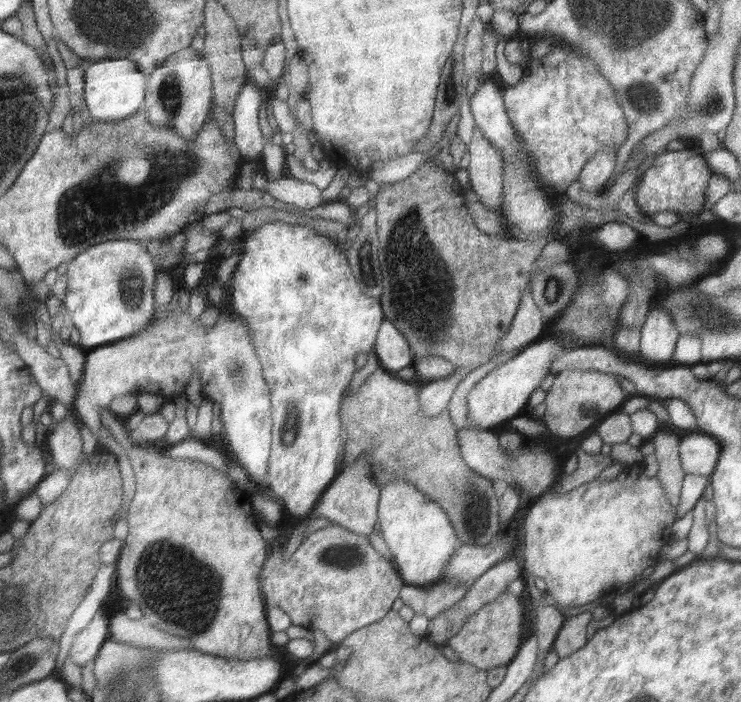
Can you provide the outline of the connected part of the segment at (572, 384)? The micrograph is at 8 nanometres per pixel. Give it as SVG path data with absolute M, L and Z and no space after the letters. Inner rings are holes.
M564 370L556 375L551 390L545 399L545 416L542 421L550 433L564 438L574 438L592 428L602 418L616 412L618 406L626 403L628 395L618 384L618 378L595 370Z

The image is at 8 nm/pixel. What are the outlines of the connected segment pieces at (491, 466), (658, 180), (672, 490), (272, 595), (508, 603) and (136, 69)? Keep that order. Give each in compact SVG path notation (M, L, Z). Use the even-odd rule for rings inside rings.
M462 428L458 432L458 444L462 457L465 458L466 465L470 469L493 481L505 480L509 485L513 485L521 491L524 490L532 501L546 493L562 474L560 473L560 460L550 450L538 452L533 444L527 448L523 446L518 454L511 456L499 446L498 434L494 434L494 432Z
M689 147L679 151L668 151L657 156L653 165L644 173L636 190L636 202L646 218L666 210L705 216L704 198L716 174L711 167L709 157L700 150L696 151Z
M658 430L649 440L655 447L656 459L660 465L657 472L662 488L666 490L666 496L672 504L672 510L676 513L680 504L680 492L685 477L685 472L681 468L679 444L680 436Z
M331 522L328 527L309 534L305 541L302 542L302 546L298 549L298 552L292 554L290 558L286 558L286 553L288 553L286 552L287 544L288 539L280 534L277 534L275 542L271 544L270 556L268 560L266 560L266 564L264 568L262 568L261 573L262 594L266 596L269 609L276 606L286 609L288 614L294 619L294 625L303 626L308 630L312 630L312 632L314 632L314 630L322 630L333 644L344 642L352 633L356 633L357 630L373 625L376 621L380 621L381 618L386 616L390 608L392 608L394 600L401 596L401 588L404 586L404 582L402 582L403 578L398 576L399 572L396 572L396 570L392 568L392 564L390 564L384 556L374 550L374 544L372 544L372 540L370 540L369 536L362 536L352 530L346 529L346 526Z
M504 591L492 602L483 604L474 615L470 615L467 624L452 637L448 644L458 652L461 663L466 663L482 671L508 666L516 656L518 648L525 638L524 603L521 597L514 597Z
M106 60L96 62L87 70L87 102L97 120L122 122L126 118L146 109L146 94L151 75L144 74L141 66L134 60Z

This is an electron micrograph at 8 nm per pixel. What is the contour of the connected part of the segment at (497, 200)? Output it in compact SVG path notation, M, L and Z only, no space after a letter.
M478 127L474 129L469 151L471 159L467 169L475 199L482 201L488 209L500 209L504 191L502 151L482 136Z

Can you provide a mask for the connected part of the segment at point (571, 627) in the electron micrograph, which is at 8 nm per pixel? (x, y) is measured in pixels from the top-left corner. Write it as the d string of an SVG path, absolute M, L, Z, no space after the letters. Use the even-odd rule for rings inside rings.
M585 611L566 618L556 640L553 649L557 652L560 659L577 651L588 641L586 632L592 618L593 611Z

